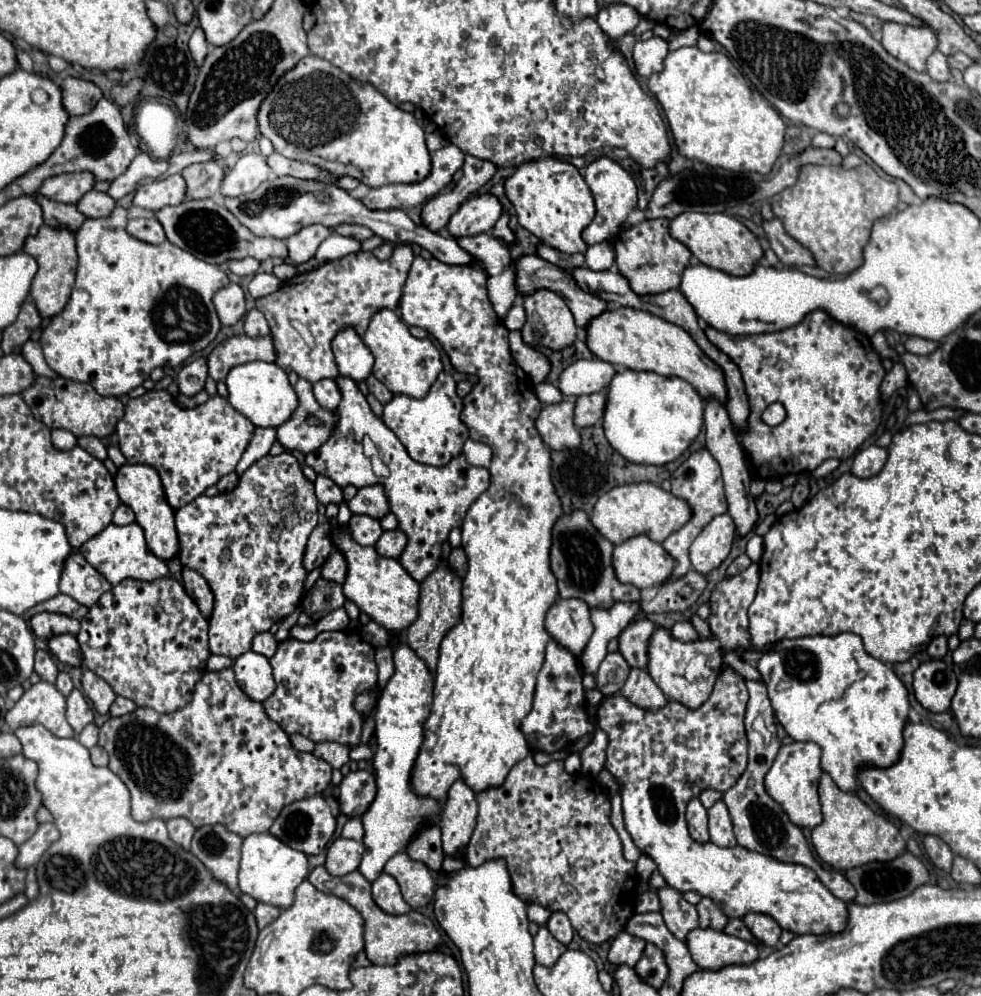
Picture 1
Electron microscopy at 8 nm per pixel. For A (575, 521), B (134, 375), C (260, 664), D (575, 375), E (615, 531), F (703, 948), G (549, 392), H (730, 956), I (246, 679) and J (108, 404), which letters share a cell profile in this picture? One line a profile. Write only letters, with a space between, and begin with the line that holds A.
A
B
C I
D
E
F H
G
J

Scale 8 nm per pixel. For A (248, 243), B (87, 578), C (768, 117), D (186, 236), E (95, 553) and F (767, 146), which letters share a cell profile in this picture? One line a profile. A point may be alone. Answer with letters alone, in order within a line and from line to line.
A D
B
C F
E

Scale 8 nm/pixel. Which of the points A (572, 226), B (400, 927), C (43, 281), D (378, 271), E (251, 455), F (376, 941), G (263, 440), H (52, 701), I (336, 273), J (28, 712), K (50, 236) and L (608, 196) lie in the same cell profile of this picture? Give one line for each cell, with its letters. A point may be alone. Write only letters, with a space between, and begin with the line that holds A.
A
B F
C K
D I
E G
H J
L

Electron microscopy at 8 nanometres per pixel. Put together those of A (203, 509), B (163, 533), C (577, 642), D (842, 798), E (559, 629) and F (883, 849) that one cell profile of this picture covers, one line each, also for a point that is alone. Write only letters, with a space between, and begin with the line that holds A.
A
B
C E
D F

